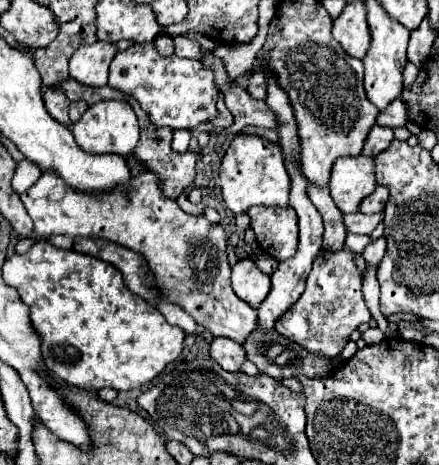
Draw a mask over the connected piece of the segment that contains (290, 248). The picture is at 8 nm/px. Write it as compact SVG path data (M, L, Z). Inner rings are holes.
M250 208L250 226L264 252L286 260L298 248L298 220L292 208Z

